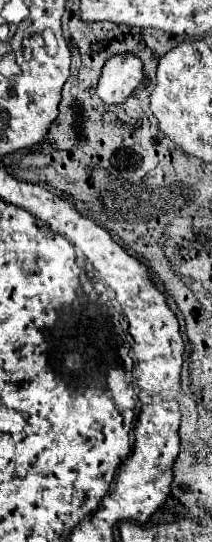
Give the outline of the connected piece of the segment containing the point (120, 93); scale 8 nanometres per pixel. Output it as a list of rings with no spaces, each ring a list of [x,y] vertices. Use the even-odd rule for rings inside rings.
[[[135,55],[111,57],[99,77],[97,95],[105,105],[123,103],[143,81],[143,65]]]

